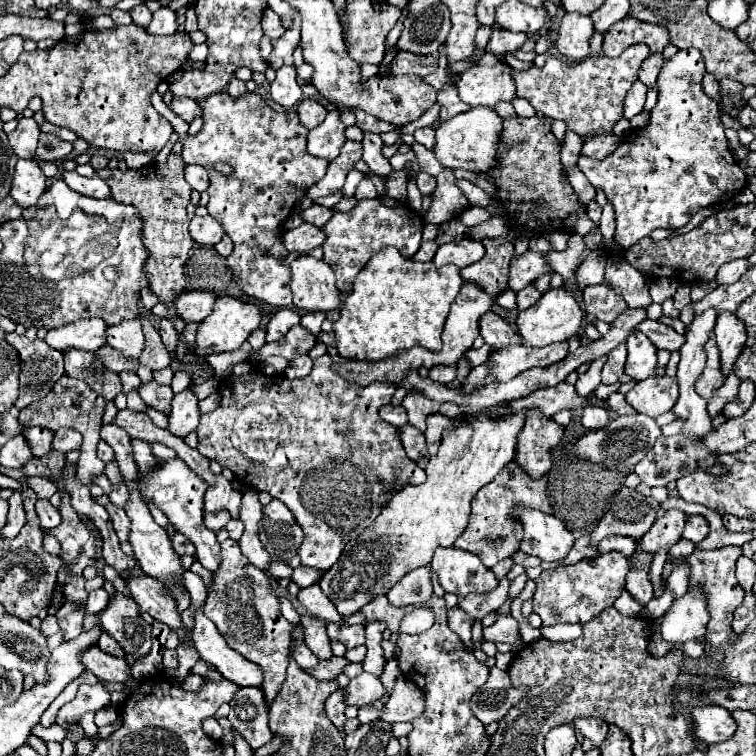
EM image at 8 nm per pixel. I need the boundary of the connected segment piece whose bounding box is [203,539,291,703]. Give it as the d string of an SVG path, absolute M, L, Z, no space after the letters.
M235 539L221 543L221 567L211 573L211 585L207 589L203 613L217 625L231 649L239 651L245 659L257 663L263 669L263 691L267 703L271 703L285 681L285 671L289 665L291 623L279 611L279 599L271 589L269 577L247 561Z

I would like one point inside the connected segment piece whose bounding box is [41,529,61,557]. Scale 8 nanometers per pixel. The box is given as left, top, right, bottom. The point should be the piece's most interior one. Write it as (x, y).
(50, 543)

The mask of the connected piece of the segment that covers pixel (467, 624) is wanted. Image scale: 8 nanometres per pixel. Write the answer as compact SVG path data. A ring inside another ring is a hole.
M459 607L451 609L451 611L447 613L447 617L449 617L449 627L461 637L461 641L465 643L465 647L469 647L471 651L475 651L473 641L471 641L471 627L473 627L473 621L471 621L465 613L461 613Z

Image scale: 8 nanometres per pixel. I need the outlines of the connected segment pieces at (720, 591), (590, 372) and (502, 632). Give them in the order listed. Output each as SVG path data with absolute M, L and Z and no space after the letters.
M719 547L719 549L709 549L709 551L695 549L687 557L673 559L673 567L679 567L683 563L689 565L689 587L697 587L705 591L707 595L707 607L709 607L711 619L707 623L705 639L709 641L711 647L721 647L733 637L733 629L731 629L733 611L743 603L743 595L745 595L745 591L735 579L735 561L739 559L739 555L741 555L741 547Z
M608 354L603 355L601 359L595 359L595 361L589 365L589 369L587 369L583 375L579 375L579 381L575 383L579 395L585 395L585 397L587 397L587 395L591 395L591 393L601 385L599 373L601 373L601 367L603 367L603 363L605 363L607 357Z
M497 615L497 621L483 629L483 637L493 643L501 641L515 647L519 645L519 623L511 615Z

